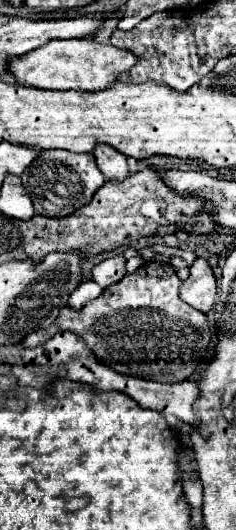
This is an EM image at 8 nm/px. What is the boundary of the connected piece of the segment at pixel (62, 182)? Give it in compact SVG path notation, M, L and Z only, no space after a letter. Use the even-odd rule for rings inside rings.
M69 150L39 152L39 156L27 166L27 172L21 174L21 180L35 204L35 214L53 216L53 218L69 216L71 212L89 204L93 194L105 184L105 176L97 168L93 154L75 154Z

